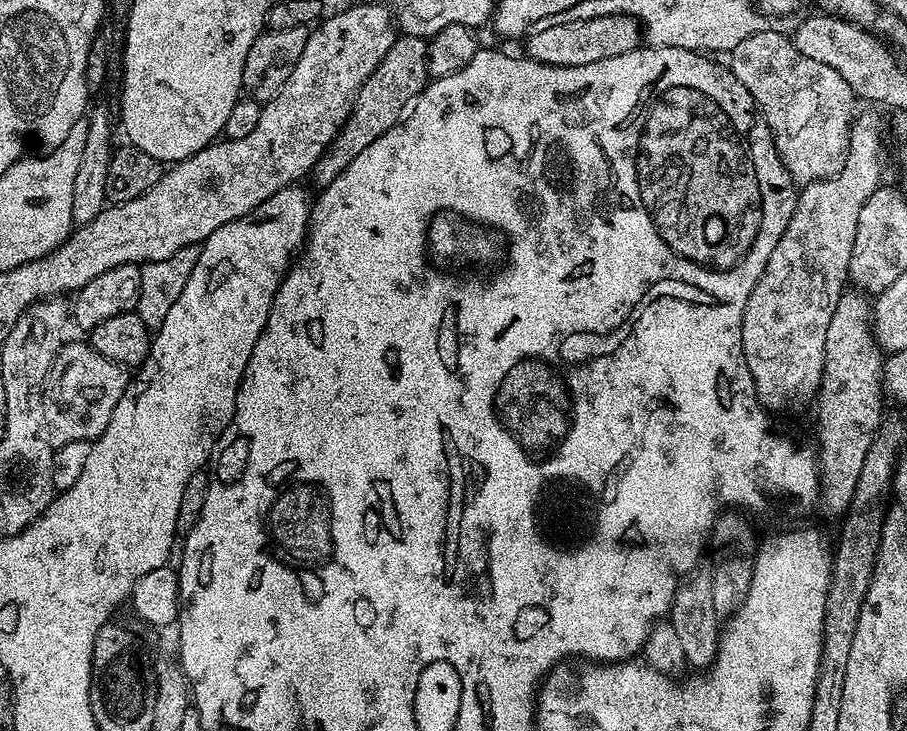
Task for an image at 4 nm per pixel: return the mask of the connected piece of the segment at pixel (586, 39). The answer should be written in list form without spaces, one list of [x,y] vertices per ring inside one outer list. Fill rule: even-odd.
[[[610,14],[602,18],[586,18],[578,22],[558,22],[558,26],[540,26],[527,37],[526,55],[550,66],[586,66],[590,62],[602,62],[602,58],[618,58],[618,54],[630,54],[642,44],[642,25],[633,16]]]

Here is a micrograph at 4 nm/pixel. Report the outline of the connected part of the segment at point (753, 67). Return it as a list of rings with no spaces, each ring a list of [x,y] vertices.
[[[775,30],[759,32],[746,38],[746,42],[738,42],[730,60],[734,78],[750,90],[758,111],[764,115],[764,121],[772,131],[774,146],[793,182],[798,186],[812,184],[842,170],[854,119],[852,103],[857,103],[858,97],[852,93],[850,86],[846,86],[846,78],[842,78],[838,70],[830,70],[830,66],[814,62],[814,58],[806,58],[806,54],[800,54],[787,35],[783,36]]]

